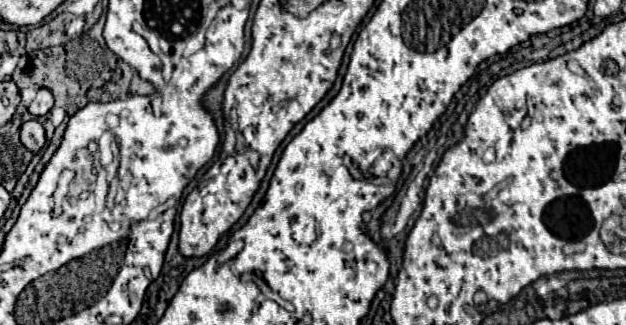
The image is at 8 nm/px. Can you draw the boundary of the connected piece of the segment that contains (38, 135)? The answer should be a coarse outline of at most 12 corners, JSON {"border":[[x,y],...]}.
{"border":[[32,119],[20,129],[22,145],[38,153],[46,145],[44,127]]}

